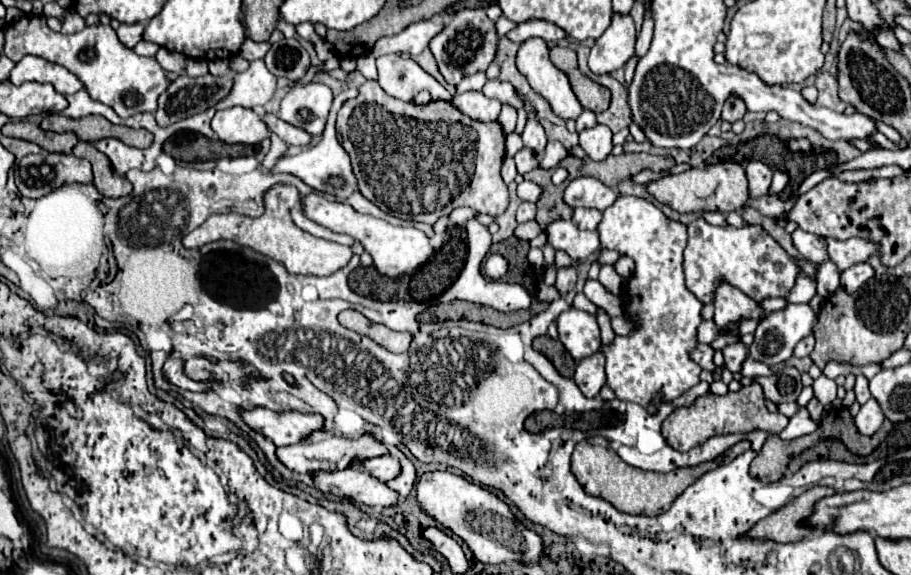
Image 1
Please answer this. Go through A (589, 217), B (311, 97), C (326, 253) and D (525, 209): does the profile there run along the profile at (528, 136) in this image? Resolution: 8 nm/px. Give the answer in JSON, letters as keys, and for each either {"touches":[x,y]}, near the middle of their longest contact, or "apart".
{"A":"apart","B":"apart","C":"apart","D":"apart"}

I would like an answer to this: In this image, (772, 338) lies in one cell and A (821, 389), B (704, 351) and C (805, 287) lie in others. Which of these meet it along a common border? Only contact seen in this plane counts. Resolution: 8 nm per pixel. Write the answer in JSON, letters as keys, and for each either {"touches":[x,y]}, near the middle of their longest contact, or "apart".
{"A":"apart","B":"apart","C":{"touches":[798,303]}}

